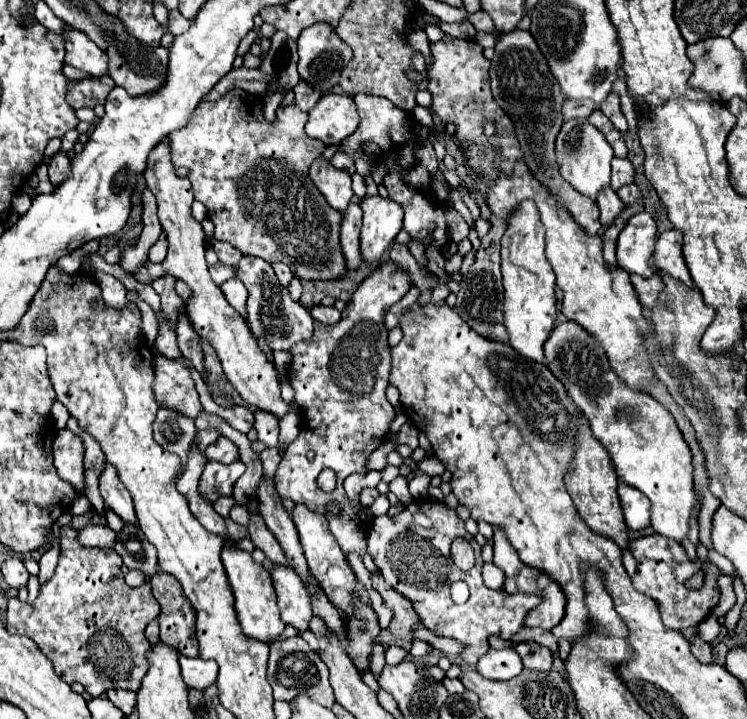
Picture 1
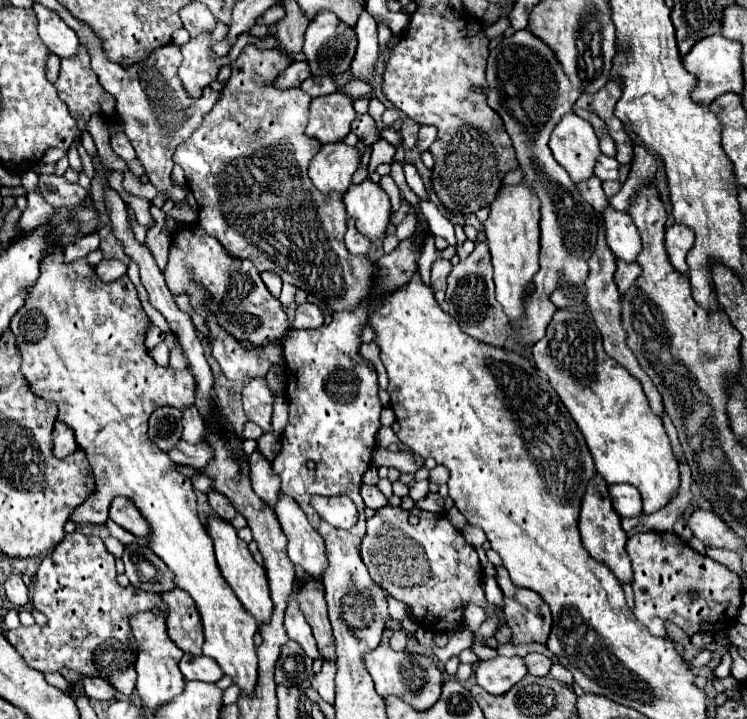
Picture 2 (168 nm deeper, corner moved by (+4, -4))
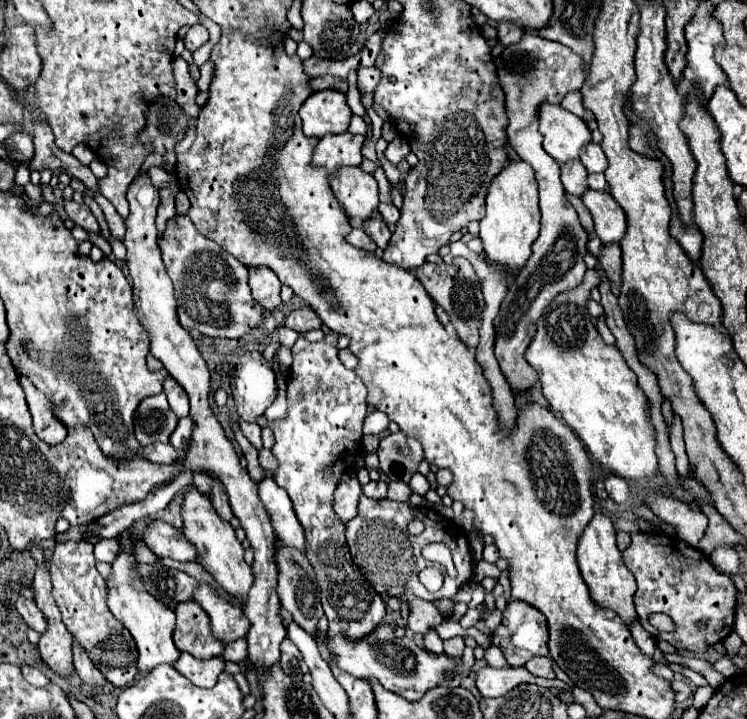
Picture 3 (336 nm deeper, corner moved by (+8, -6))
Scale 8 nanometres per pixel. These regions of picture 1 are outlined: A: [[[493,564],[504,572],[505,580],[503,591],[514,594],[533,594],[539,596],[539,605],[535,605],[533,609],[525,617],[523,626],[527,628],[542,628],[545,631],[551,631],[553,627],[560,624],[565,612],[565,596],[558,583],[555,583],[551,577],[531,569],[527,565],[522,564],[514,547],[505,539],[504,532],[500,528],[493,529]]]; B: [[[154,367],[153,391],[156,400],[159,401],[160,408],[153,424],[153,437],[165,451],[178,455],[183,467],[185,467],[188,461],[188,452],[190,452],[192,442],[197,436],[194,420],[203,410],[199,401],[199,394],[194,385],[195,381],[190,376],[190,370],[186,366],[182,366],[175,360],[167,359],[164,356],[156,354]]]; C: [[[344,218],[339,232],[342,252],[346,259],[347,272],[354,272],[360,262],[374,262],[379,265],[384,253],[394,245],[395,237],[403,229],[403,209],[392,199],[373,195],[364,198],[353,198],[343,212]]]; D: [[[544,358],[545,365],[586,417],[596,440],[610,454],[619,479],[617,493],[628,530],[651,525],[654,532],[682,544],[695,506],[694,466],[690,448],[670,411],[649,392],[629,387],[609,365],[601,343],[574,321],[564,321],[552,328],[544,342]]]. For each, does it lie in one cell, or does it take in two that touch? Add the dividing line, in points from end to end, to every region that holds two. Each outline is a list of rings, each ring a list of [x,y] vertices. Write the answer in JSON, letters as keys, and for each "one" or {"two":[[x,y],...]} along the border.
{"A":"one","B":{"two":[[160,406],[174,408],[193,420]]},"C":{"two":[[358,199],[357,205],[362,212],[359,247],[363,259]]},"D":{"two":[[619,482],[626,482],[634,486],[648,499],[650,503],[650,524]]}}

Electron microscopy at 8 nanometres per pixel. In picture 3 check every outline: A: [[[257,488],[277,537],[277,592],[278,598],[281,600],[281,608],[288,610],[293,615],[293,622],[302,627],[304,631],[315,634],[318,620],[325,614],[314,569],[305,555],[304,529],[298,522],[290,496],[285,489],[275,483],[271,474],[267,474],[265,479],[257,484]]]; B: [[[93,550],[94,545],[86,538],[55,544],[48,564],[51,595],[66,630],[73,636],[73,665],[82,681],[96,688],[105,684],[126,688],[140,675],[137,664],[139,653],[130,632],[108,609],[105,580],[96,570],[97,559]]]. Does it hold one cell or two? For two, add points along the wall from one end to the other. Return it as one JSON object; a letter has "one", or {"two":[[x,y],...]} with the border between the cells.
{"A":{"two":[[277,539],[279,538],[287,545],[304,552]]},"B":{"two":[[73,638],[83,648],[107,683]]}}

